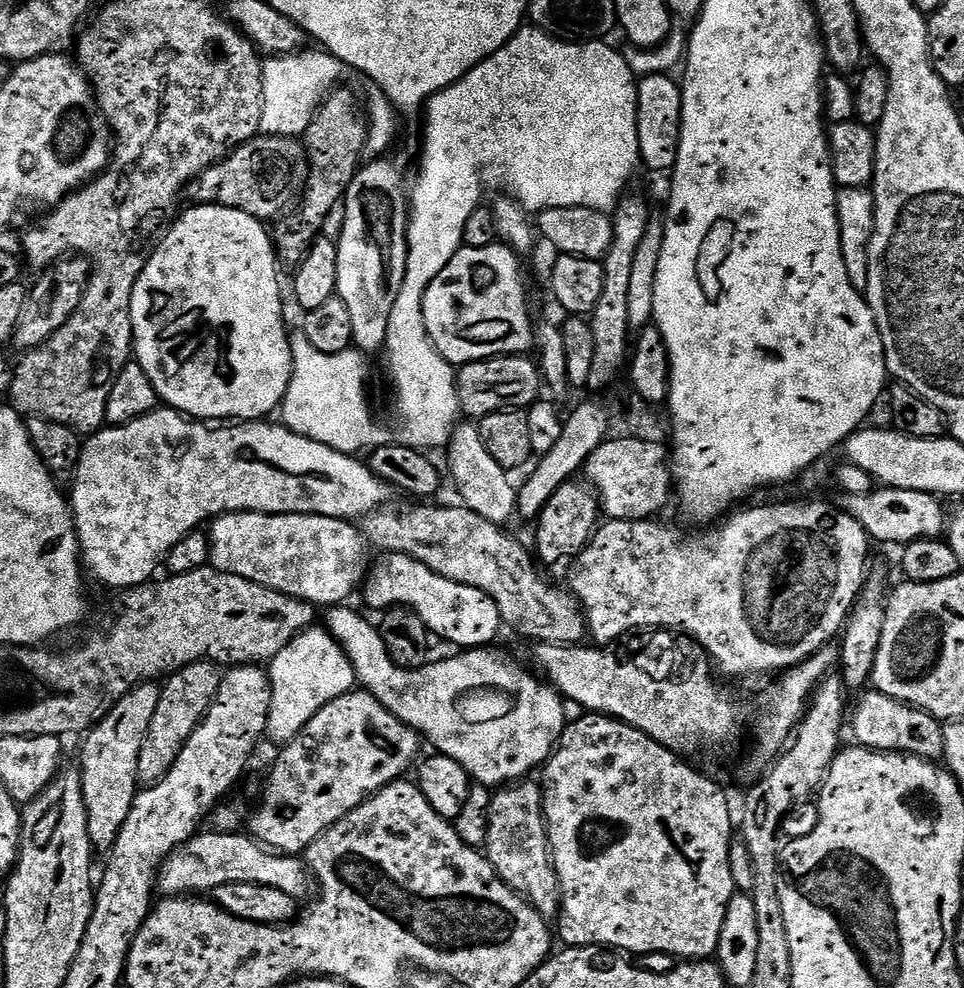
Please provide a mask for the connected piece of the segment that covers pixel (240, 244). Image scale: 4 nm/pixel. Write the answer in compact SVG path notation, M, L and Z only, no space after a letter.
M202 204L199 206L189 207L189 212L177 222L176 225L169 227L163 233L160 245L155 245L151 258L146 262L146 266L142 270L142 274L138 278L138 282L134 286L134 294L132 295L132 346L134 349L135 363L142 366L142 370L146 370L146 378L150 378L150 382L154 386L157 397L167 407L176 409L177 412L189 417L195 418L201 422L260 422L268 416L272 411L279 409L284 402L284 395L290 386L290 378L292 377L292 341L290 339L289 329L284 329L284 304L280 301L280 276L276 273L278 269L278 257L276 249L273 245L272 238L267 228L261 221L254 219L250 214L242 214L242 210L234 210L233 208L223 208L217 204Z

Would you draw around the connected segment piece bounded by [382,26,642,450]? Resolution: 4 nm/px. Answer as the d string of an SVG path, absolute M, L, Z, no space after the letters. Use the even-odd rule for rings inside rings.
M524 26L521 27L520 31L512 35L506 42L506 46L502 46L494 54L490 54L490 58L486 58L478 66L474 66L467 72L466 75L458 82L454 82L450 86L446 86L438 94L434 94L428 99L426 107L423 109L422 117L424 116L424 153L420 156L420 169L416 172L416 181L411 181L410 184L410 207L408 210L408 261L406 262L406 274L402 278L402 286L398 290L396 295L396 301L394 302L394 310L390 314L390 322L388 323L388 333L386 334L386 340L382 349L383 355L388 355L388 372L392 375L392 388L396 391L396 412L400 415L400 420L404 425L400 428L399 439L403 443L407 444L409 448L418 448L421 450L432 450L428 448L440 448L443 449L448 443L448 439L452 436L452 429L456 427L458 423L458 417L461 415L460 403L456 397L456 372L454 371L453 365L449 364L444 359L444 355L439 352L435 346L432 345L432 340L428 336L426 330L426 322L424 321L424 295L426 290L430 286L430 282L434 282L434 278L438 278L438 274L442 274L442 270L446 270L446 262L450 262L450 258L454 258L454 254L460 247L462 247L464 239L462 238L462 230L466 230L466 218L470 218L470 214L474 214L476 208L481 207L482 201L480 200L484 196L484 188L497 188L500 194L507 194L511 199L515 200L521 208L527 210L532 214L539 214L550 210L551 208L561 208L562 206L586 206L590 210L598 210L599 212L611 213L612 209L616 207L616 203L620 200L621 196L625 195L628 183L632 180L632 175L636 171L641 171L642 165L640 163L640 151L638 150L638 126L636 125L636 85L638 83L638 77L635 72L630 70L630 66L626 62L623 51L618 47L611 48L610 45L604 44L603 39L590 40L587 42L569 42L567 40L561 40L557 37L550 35L548 32L543 32L541 28L535 26Z

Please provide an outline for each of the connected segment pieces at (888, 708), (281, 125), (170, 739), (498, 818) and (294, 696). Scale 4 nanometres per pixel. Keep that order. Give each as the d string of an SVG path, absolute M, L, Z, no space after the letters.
M875 690L863 693L860 701L855 701L850 712L850 732L857 745L873 748L875 752L905 752L933 762L944 758L944 724L926 714L921 708L911 708L909 704L898 702L886 694Z
M301 50L289 56L270 56L263 61L262 118L260 130L266 136L303 137L324 99L341 83L346 65L329 52Z
M203 660L172 673L163 681L158 698L158 710L154 710L154 718L150 718L150 730L146 730L142 754L138 754L136 778L141 785L157 784L168 773L170 766L174 766L178 754L184 749L204 715L208 713L208 707L214 702L221 679L221 665Z
M517 782L504 786L492 797L490 806L490 830L486 855L494 870L507 882L517 894L523 896L532 907L537 908L545 918L559 917L560 883L552 865L552 851L548 849L548 824L544 820L544 794L539 783Z
M313 626L305 632L299 632L270 662L267 669L268 679L272 682L272 697L268 711L267 739L272 739L276 746L289 744L298 733L307 726L310 718L318 714L334 698L353 691L357 687L356 675L346 658L346 654L338 646L338 642L323 627Z

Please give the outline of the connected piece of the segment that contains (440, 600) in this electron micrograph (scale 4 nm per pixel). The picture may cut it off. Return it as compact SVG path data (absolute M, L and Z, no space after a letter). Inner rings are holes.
M386 552L378 558L371 563L360 592L368 607L378 612L395 607L412 609L431 635L446 638L462 650L489 647L496 642L502 621L494 600L484 591L442 578L409 555Z

